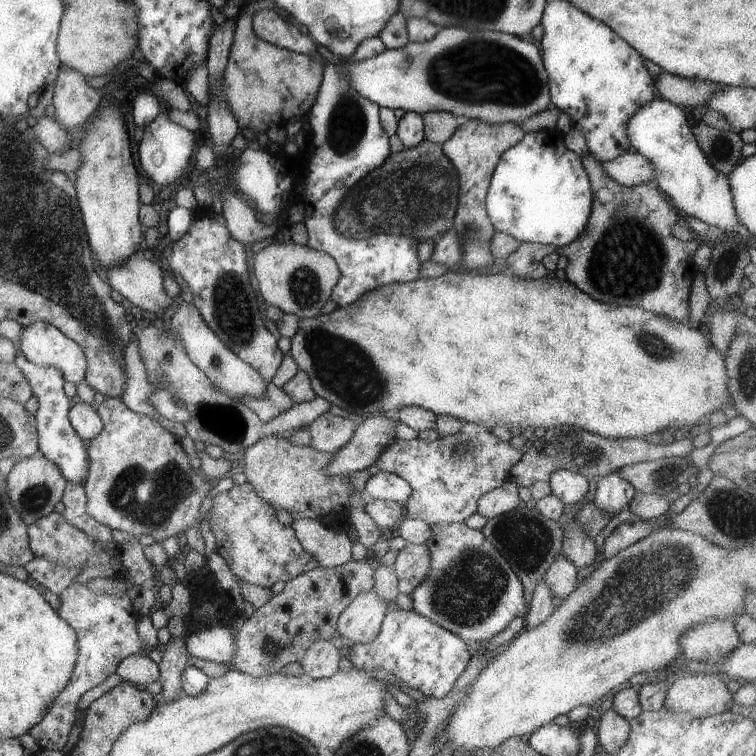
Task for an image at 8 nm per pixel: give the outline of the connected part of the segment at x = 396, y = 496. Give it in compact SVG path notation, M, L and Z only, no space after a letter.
M378 472L372 476L364 489L364 495L368 499L394 501L402 506L407 504L412 495L412 488L404 478L388 472Z

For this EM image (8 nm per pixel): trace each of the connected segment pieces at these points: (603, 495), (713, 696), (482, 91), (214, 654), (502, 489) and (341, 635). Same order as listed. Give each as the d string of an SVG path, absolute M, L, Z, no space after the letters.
M612 470L598 482L594 501L602 510L618 515L628 509L636 491L633 485L620 476L620 470Z
M716 673L683 674L667 690L665 701L665 708L669 711L688 713L691 717L702 718L725 713L730 711L732 706L734 706L733 694L728 690L727 680Z
M444 28L429 41L408 41L397 49L384 49L378 56L352 61L351 58L330 56L337 64L352 88L376 103L381 108L402 108L407 113L414 111L421 115L430 111L446 111L474 119L489 125L516 123L521 125L526 118L556 109L551 102L549 76L546 72L543 56L538 46L503 32L470 32L464 28Z
M225 625L196 629L186 634L185 642L191 660L227 663L236 654L234 631Z
M509 479L498 488L485 493L477 505L477 513L487 519L494 518L500 514L506 514L523 505L519 498L519 487Z
M375 588L360 592L340 614L337 637L340 642L367 644L376 640L384 618L389 613L388 602L378 596Z

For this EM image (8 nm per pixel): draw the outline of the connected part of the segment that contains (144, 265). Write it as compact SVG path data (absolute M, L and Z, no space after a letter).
M141 253L132 255L125 263L107 272L111 288L141 310L158 312L174 306L176 297L173 299L166 293L160 266L145 259Z

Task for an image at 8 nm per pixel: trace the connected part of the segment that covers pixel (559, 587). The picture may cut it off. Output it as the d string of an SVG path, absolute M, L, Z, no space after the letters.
M561 553L555 562L552 562L550 569L546 572L543 579L553 595L559 600L568 596L577 586L576 576L578 576L578 568L574 565L572 560L568 560L563 553Z

